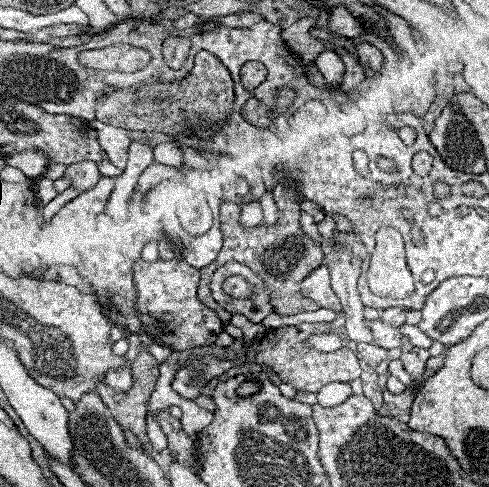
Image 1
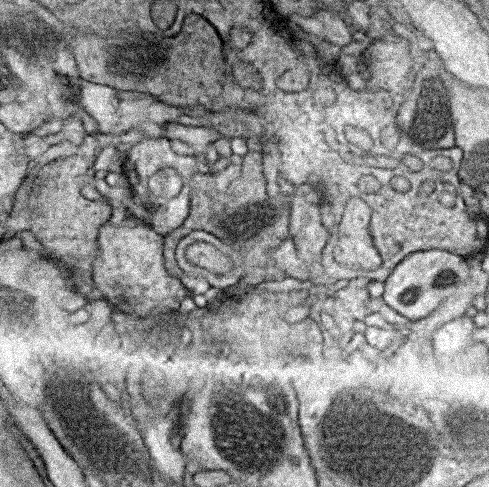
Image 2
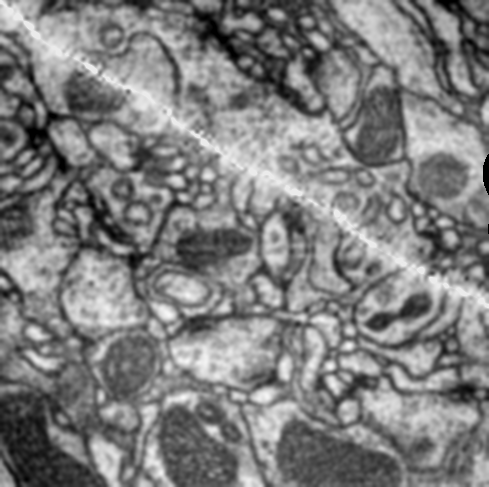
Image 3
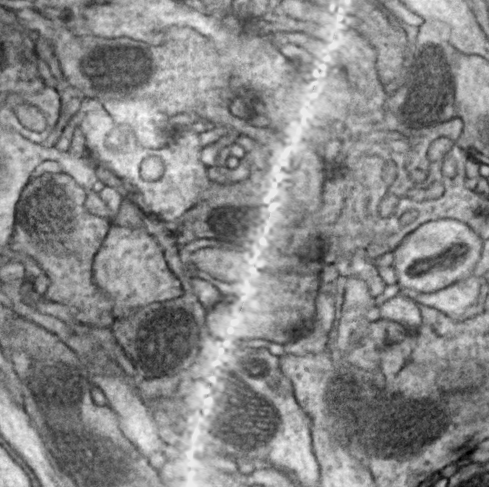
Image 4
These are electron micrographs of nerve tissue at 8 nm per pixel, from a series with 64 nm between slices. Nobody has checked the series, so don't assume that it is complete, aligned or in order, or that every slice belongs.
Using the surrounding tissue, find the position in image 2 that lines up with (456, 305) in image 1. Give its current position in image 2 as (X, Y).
(421, 278)

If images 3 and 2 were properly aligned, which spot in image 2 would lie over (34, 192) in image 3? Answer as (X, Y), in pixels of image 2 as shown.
(66, 160)

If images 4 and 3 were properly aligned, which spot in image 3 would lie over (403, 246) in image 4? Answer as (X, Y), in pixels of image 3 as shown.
(366, 299)

